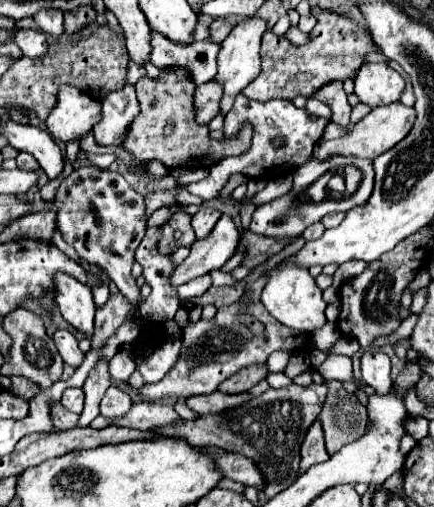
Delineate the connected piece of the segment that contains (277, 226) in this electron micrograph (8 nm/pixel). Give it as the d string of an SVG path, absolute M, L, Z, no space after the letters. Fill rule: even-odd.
M333 157L333 159L323 161L323 163L321 163L321 161L307 161L305 165L301 165L301 167L295 169L295 173L293 173L293 189L291 189L291 193L287 193L287 195L275 199L275 201L265 203L265 205L261 205L261 207L255 209L249 231L253 231L253 233L261 233L261 235L267 235L267 237L275 237L275 239L299 237L299 235L305 231L305 227L309 227L309 225L321 221L321 217L327 215L327 213L331 213L331 211L343 211L343 213L345 213L345 211L349 211L349 209L353 209L353 207L365 205L367 199L371 197L374 187L374 179L375 173L373 169L373 161L371 161L371 159ZM347 165L355 165L355 167L361 169L361 173L363 173L363 181L361 181L357 193L353 193L351 197L341 199L341 201L339 201L339 199L327 199L327 201L315 203L315 201L309 197L309 193L307 193L307 189L311 187L311 183L315 183L315 181L317 181L321 175L325 175L327 171L341 171L341 169L347 167Z

